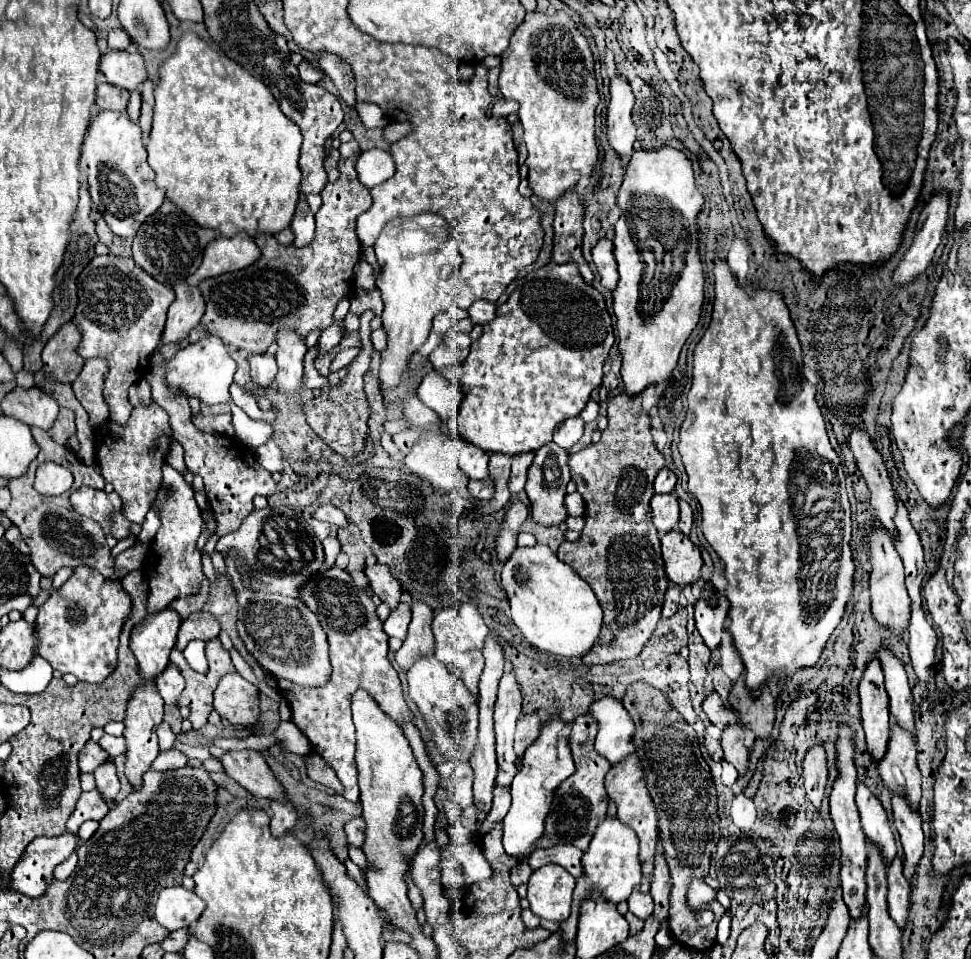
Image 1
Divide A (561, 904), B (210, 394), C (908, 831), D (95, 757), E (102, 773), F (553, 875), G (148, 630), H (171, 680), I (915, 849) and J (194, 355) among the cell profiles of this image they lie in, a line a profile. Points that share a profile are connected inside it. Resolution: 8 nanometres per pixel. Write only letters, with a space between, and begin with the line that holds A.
A F
B J
C I
D
E
G
H

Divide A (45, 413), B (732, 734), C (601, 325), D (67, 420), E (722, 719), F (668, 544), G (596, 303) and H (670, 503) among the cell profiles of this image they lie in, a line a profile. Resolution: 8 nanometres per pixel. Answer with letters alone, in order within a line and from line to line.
A
B
C G
D
E
F
H

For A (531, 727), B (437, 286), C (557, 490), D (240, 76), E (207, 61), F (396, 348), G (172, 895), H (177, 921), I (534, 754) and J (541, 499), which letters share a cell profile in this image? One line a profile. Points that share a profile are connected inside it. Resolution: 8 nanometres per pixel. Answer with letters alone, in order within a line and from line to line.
A
B F
C J
D E
G H
I

